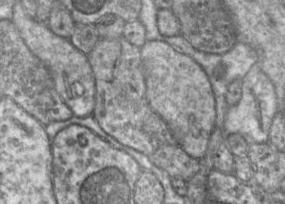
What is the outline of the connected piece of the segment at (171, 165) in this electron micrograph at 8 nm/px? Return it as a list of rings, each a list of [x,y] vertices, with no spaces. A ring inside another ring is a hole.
[[[124,37],[100,38],[87,55],[95,77],[93,117],[108,135],[119,143],[143,153],[157,167],[186,182],[198,173],[199,160],[187,155],[179,146],[165,121],[150,107],[140,48]]]

